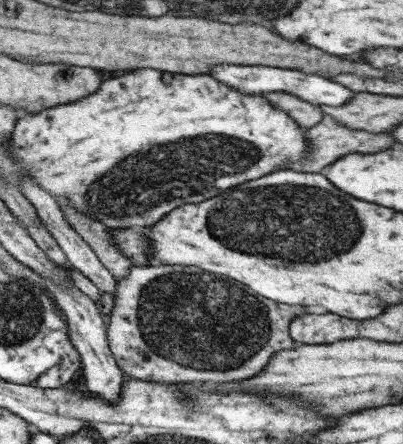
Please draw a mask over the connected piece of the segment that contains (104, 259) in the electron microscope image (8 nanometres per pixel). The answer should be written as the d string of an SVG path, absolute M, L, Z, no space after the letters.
M57 196L55 200L69 225L89 244L92 252L101 260L101 264L117 281L123 281L129 275L129 268L133 264L120 252L108 229L93 218L79 213L77 208L71 206L71 200L67 196Z

